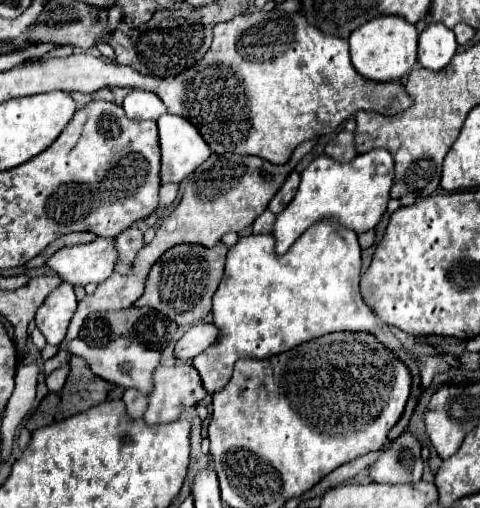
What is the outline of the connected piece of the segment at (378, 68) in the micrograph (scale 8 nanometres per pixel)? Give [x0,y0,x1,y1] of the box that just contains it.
[349,16,417,80]

